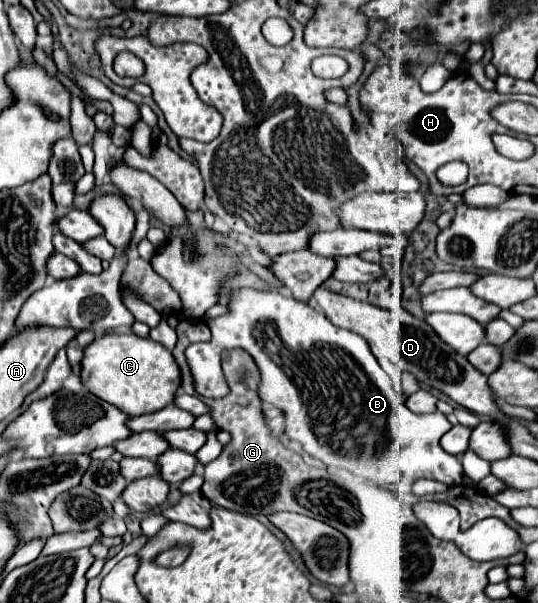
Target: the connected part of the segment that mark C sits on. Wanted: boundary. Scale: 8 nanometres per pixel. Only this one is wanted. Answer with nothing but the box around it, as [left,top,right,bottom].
[81,326,181,417]

